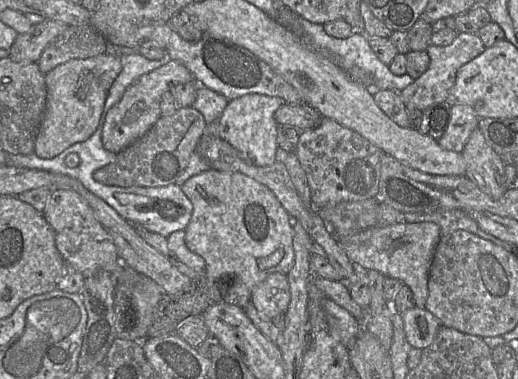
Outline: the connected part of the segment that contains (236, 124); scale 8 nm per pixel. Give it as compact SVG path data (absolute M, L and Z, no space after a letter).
M250 93L232 99L218 118L218 137L238 151L241 158L253 165L264 167L276 162L277 122L275 111L285 104L280 97Z

